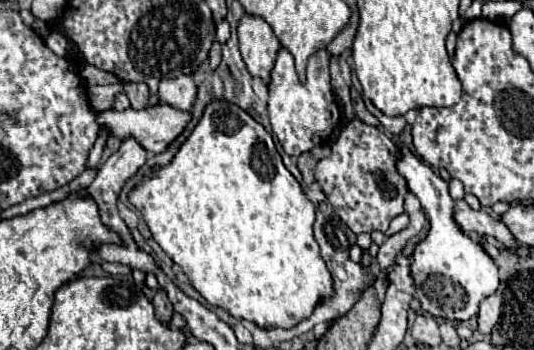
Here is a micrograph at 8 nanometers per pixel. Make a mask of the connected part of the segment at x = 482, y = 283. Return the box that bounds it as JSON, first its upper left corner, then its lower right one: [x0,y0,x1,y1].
[397,144,499,320]

